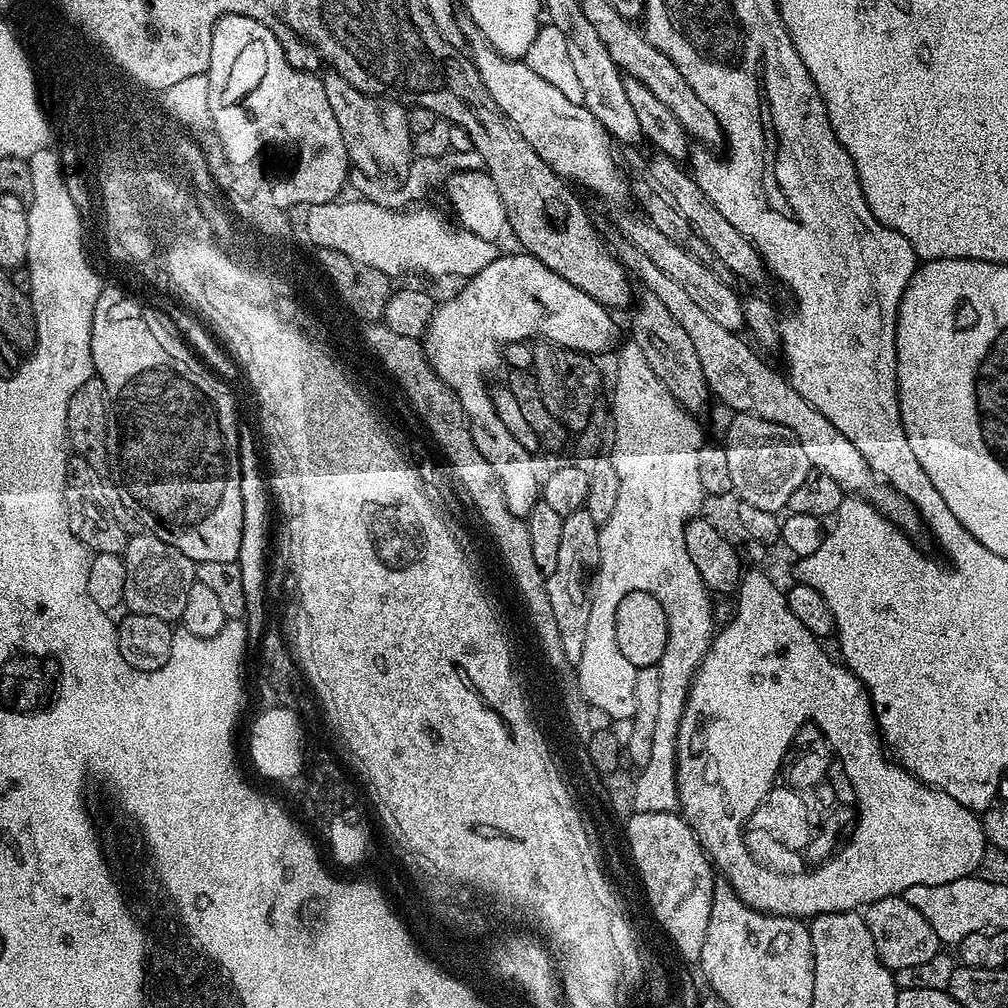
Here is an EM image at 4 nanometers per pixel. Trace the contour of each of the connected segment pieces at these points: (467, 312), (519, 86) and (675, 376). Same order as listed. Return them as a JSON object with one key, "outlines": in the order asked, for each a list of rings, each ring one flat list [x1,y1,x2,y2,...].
{"outlines":[[[516,250,513,256,497,255,490,266,467,277,463,284,464,289,457,296,437,303,422,337,424,350,440,352,440,366,448,366,448,360,444,364,442,358,452,354,452,336,454,340,462,338,458,346,454,342,454,350,462,350,464,354,474,354,476,348,480,348,476,346,480,336,504,338,504,344,498,342,498,347,503,349,506,344,531,341,532,332,536,338,593,358,599,357,599,352,611,353,621,343,616,320,612,317,615,315,609,309,523,250]],[[461,15,459,22,472,64,482,78,482,86,486,86,490,98,498,102,502,114,506,114,518,134,522,134,522,138,534,146,538,158,546,161,565,181,577,180,582,187,597,192,612,204,629,199,629,177,624,177,623,170,616,165,616,156,612,153,614,141,602,122,598,122,598,118,594,118,583,103,572,102,541,75,534,74,523,59,511,60,509,56,495,52,469,16]],[[644,290,641,293,641,296,639,293,635,297,634,307,631,309,631,343,636,344,638,350,642,350,642,355,646,362,650,362,650,370,654,370,658,382,662,382,662,386,670,390,681,408,693,414,700,414,707,406,708,400,710,401,710,393,706,374,702,374,702,362,698,362,698,353,694,350,690,337,686,335,686,330,682,330,682,326,678,326,677,320,674,319,674,314,666,310,666,305,653,292]]]}

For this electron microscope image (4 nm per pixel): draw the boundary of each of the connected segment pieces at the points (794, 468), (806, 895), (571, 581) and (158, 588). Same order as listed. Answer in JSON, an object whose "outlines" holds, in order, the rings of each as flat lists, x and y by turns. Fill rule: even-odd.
{"outlines":[[[736,414,728,424,728,437,722,440,722,447,726,450,726,459,730,465,730,482,732,492,740,495,739,499,750,506,758,506,763,512,783,513,790,502,790,494,806,482,808,473,813,471,810,458,802,451,802,442,786,426,778,422,770,422,766,418,758,418,747,414]],[[752,568,743,573,738,585,738,595,736,600,736,614,732,622,720,633,713,635,712,644,708,647,708,653,704,656,704,661,698,665,696,676,689,686,688,700,685,702,685,710,682,714,681,725,677,734,676,750,676,778,677,778,677,798,679,800,679,811,682,813,686,823,692,827,692,832,700,840,705,853,710,857,717,873,730,874,732,877,732,889,738,894,738,898,759,912,774,914,775,916,794,916,798,920,807,921,813,916,822,914,834,914,835,912,855,912,865,906,878,902,887,896,899,896,910,886,938,886,946,882,954,882,958,878,966,878,973,875,979,869,982,862,982,854,990,847,988,837,984,834,984,826,981,817,977,813,971,812,962,802,954,802,950,794,940,791,939,788,932,788,928,784,922,783,917,776,913,776,907,768,902,767,895,759,890,758,882,743,880,729,876,722,876,714,872,706,872,699,868,696,868,689,864,683,854,675,849,668,845,668,843,663,831,660,826,653,820,649,821,641,798,618,794,618,794,610,790,610,788,597,764,572],[811,722,819,728,823,734,827,747,836,751,836,756,840,759,840,764,848,768,848,780,856,784,856,804,858,811,854,816,856,824,856,836,849,842,847,848,841,847,838,854,833,854,824,861,823,864,815,865,811,870,784,870,780,871,767,863,755,860,746,846,740,843,738,829,741,828,745,817,749,817,754,806,765,803,769,799,768,791,772,788,772,783,776,780,776,775,781,775,782,765,790,751,790,738,795,738,801,728]],[[579,508,574,514,565,516,562,522,561,549,558,550,558,565,547,575,547,593,554,602,558,618,558,636,564,641,569,658,580,663,583,643,586,642,587,619,590,618,591,599,584,580,587,566,597,567,600,562,600,525,590,518,586,509]],[[145,531,129,535,122,555,126,566,123,607,134,614,150,614,150,618,169,622,179,621,182,610,186,610,190,586,197,583,196,561,186,558,182,550,174,550,170,542,162,542,162,538]]]}

